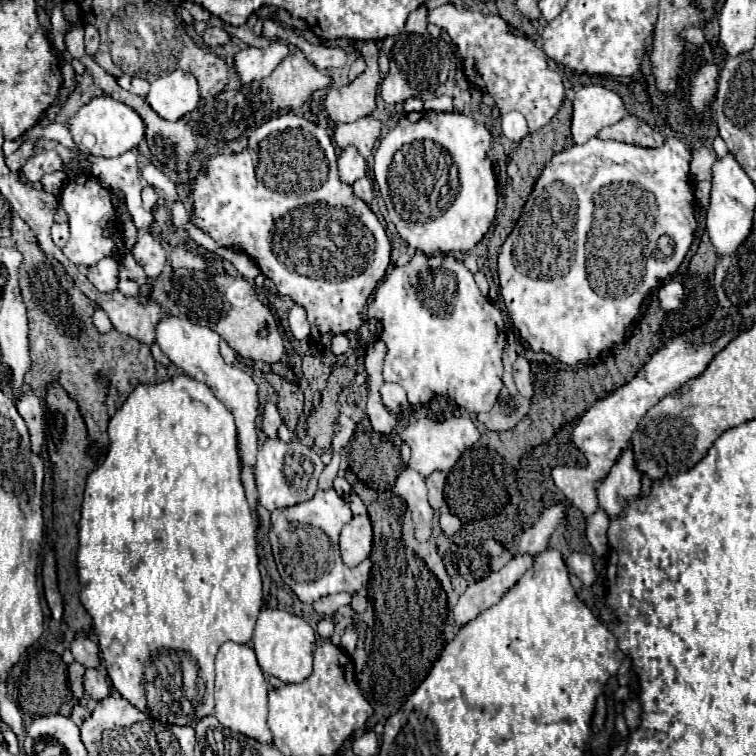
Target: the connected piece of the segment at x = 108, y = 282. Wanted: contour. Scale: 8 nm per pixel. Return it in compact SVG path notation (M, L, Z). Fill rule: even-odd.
M103 258L99 264L91 266L87 272L87 278L93 282L93 286L99 292L113 292L117 290L119 282L119 264L113 258Z

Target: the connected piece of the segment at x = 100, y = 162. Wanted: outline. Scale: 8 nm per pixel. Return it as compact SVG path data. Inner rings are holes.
M125 152L115 158L101 158L93 154L81 154L91 164L91 174L105 186L107 190L113 192L123 192L127 209L135 226L150 228L153 222L153 214L147 212L141 204L141 178L139 178L139 166L137 166L137 156L133 152Z

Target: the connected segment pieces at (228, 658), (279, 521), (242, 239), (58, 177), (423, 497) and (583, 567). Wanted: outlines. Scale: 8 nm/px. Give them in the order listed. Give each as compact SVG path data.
M223 642L215 658L215 710L213 716L233 732L241 732L249 738L261 742L271 742L271 732L267 728L267 680L257 664L253 648L249 644Z
M317 490L315 496L297 506L271 512L269 542L283 582L301 602L313 604L321 596L337 592L359 592L371 576L373 562L367 558L355 568L347 568L339 552L339 532L353 518L349 504L333 490Z
M281 112L277 118L267 120L265 124L261 124L259 128L253 130L253 134L249 136L249 146L241 154L219 154L219 156L211 156L207 160L205 174L199 176L195 180L195 184L193 184L193 206L195 206L195 214L193 214L191 222L197 228L207 232L221 246L233 246L233 248L241 248L243 252L247 252L257 262L261 272L275 282L279 294L283 294L283 296L289 294L297 304L305 306L307 318L309 318L309 324L311 324L311 340L319 348L329 348L331 346L331 338L335 334L357 332L361 328L365 304L367 304L371 292L377 288L377 284L385 276L385 270L387 270L387 266L391 262L391 244L389 244L389 238L385 234L383 224L371 212L371 208L361 198L357 198L353 194L351 186L347 186L347 184L343 184L339 180L335 146L333 146L333 142L331 142L331 138L329 138L325 128L321 128L319 124L313 124L313 122L309 122L303 116L297 116L293 112Z
M53 172L53 174L45 174L45 176L41 178L41 182L43 182L43 184L53 186L53 194L57 194L57 192L63 188L65 178L67 178L67 174L65 174L65 172Z
M405 468L399 474L393 490L407 502L413 514L415 538L419 542L427 542L433 536L433 508L427 502L427 486L423 476L411 468Z
M573 552L567 560L567 566L577 574L577 578L583 582L583 586L591 586L595 582L595 568L593 558L583 552Z

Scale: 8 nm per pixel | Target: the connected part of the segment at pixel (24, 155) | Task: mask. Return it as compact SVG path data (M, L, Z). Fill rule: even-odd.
M25 142L25 144L21 144L21 148L19 148L17 152L13 152L11 156L7 156L5 162L7 162L7 166L9 166L11 170L17 172L33 152L35 152L35 144L33 144L33 142Z

